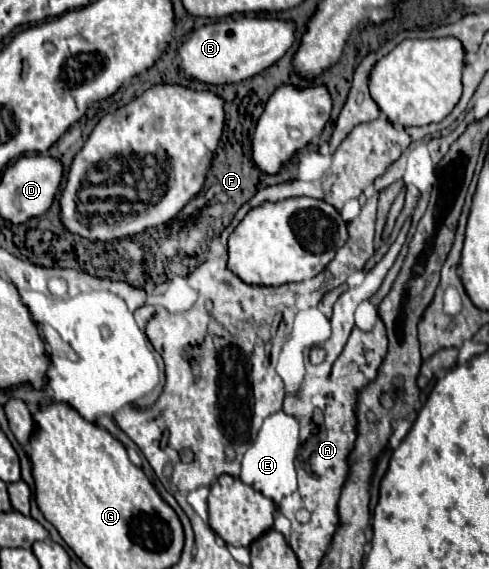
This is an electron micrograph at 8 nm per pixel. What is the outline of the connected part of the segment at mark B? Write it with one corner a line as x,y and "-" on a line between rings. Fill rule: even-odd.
240,17
194,29
178,47
178,71
208,85
244,81
276,63
294,41
294,25
278,19

